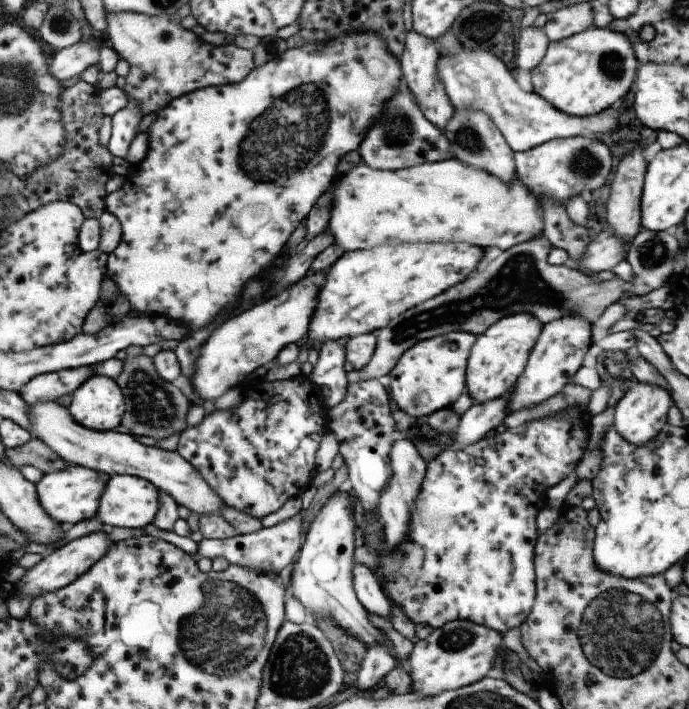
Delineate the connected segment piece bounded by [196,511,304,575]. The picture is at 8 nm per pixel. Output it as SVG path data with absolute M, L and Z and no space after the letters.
M300 511L293 517L286 519L272 527L262 528L258 532L245 535L236 535L224 540L202 539L198 543L196 555L199 558L216 558L222 556L229 564L238 564L244 568L252 568L258 572L276 572L280 574L288 564L292 564L294 556L301 548L300 539L304 534L303 518L304 512Z

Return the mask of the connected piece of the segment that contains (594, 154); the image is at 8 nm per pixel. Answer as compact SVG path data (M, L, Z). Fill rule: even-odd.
M588 136L566 137L546 141L529 151L519 151L514 154L516 172L522 184L534 194L538 194L538 202L546 198L558 200L564 205L570 198L578 196L584 190L590 190L595 195L597 190L606 182L612 170L612 155L604 142L591 139Z

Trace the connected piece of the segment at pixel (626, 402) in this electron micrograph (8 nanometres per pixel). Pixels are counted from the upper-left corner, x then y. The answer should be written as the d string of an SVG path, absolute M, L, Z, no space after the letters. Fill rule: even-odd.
M634 379L626 394L615 406L613 426L626 442L634 446L642 446L662 430L662 426L668 421L668 410L673 404L670 389L666 390L654 384L644 384Z

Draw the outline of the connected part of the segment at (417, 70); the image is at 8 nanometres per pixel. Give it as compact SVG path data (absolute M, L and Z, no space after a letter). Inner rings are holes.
M409 30L405 32L406 40L404 42L404 52L401 56L401 70L403 74L403 85L410 89L412 96L415 97L416 104L420 106L422 114L440 129L448 124L448 120L454 116L454 107L442 80L438 78L438 59L439 52L437 51L436 42L426 38L416 32L416 30Z

